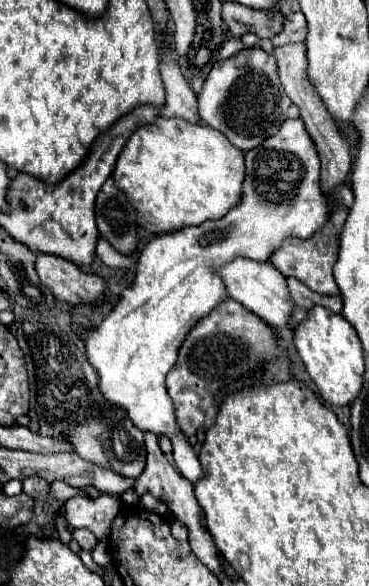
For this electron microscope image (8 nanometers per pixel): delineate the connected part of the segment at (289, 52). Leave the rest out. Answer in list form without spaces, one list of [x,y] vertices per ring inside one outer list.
[[[285,44],[285,46],[277,46],[273,50],[275,58],[277,58],[277,66],[279,66],[279,78],[281,84],[287,92],[287,96],[291,98],[291,102],[295,106],[299,106],[301,110],[301,118],[305,120],[307,132],[311,134],[313,142],[317,144],[319,150],[319,158],[321,158],[321,184],[323,190],[333,190],[337,184],[343,184],[347,180],[347,174],[351,172],[351,150],[349,144],[341,138],[337,124],[333,122],[331,114],[327,112],[327,108],[323,106],[323,100],[319,98],[319,94],[315,94],[315,90],[311,90],[311,82],[307,82],[305,70],[307,70],[307,58],[305,58],[305,44]]]

